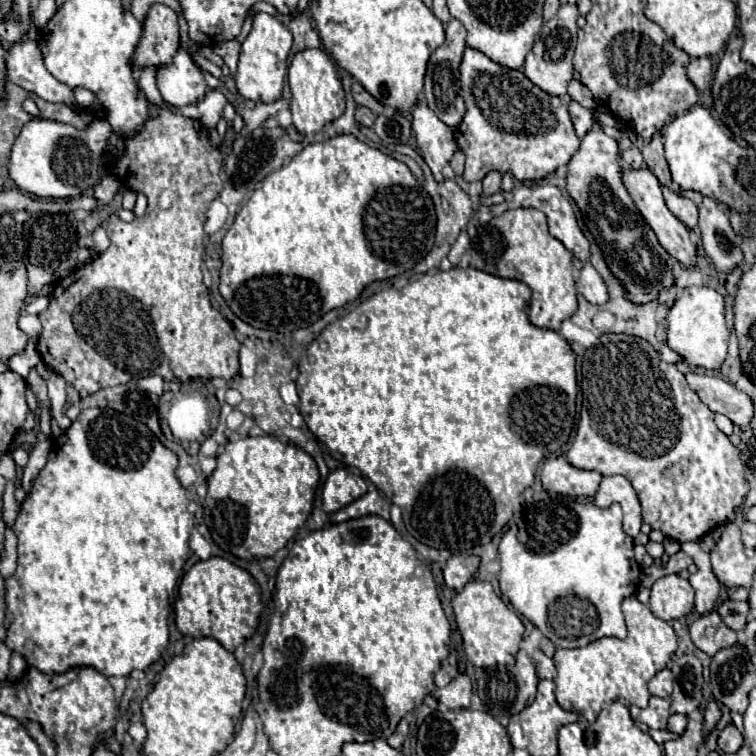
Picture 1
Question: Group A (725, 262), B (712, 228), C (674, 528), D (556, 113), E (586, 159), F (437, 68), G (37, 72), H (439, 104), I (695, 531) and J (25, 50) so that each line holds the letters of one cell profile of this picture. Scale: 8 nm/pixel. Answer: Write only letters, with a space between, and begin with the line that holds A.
A B
C I
D
E
F H
G J

